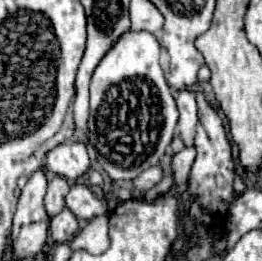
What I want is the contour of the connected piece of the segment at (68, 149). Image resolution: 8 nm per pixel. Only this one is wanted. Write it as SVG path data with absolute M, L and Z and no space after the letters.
M66 141L62 145L56 145L52 151L48 151L44 169L62 175L68 181L76 181L90 169L90 157L86 145L78 141Z

